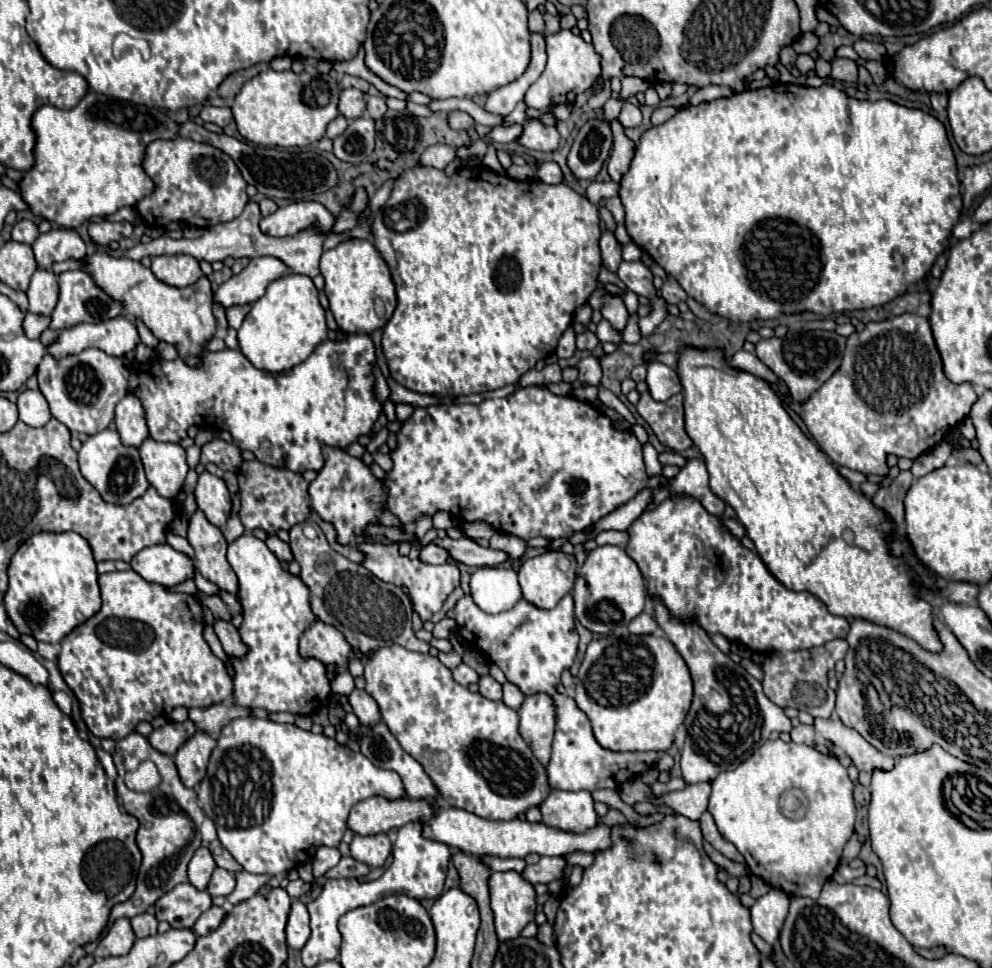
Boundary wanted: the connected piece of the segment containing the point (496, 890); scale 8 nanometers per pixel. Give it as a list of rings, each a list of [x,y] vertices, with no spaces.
[[[514,870],[492,872],[488,878],[488,886],[498,938],[516,938],[522,932],[522,928],[534,920],[534,886]]]

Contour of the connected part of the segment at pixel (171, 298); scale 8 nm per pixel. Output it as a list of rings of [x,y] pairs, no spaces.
[[[92,252],[86,256],[88,270],[94,282],[106,290],[112,298],[118,298],[124,304],[126,314],[140,318],[158,340],[174,344],[186,362],[198,362],[200,352],[204,350],[206,340],[214,334],[216,320],[212,314],[212,288],[206,276],[196,284],[186,288],[174,288],[160,282],[150,268],[142,266],[130,258],[110,258],[102,252]]]

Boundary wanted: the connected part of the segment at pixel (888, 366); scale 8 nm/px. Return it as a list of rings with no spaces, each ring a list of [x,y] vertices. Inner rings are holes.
[[[904,312],[894,318],[870,322],[864,326],[862,332],[854,332],[852,336],[848,336],[840,368],[806,402],[790,402],[790,408],[802,418],[808,434],[830,456],[834,464],[858,470],[862,474],[884,476],[888,474],[886,466],[888,454],[914,460],[932,446],[938,446],[944,434],[948,432],[948,426],[952,432],[970,414],[974,398],[976,392],[970,382],[954,384],[944,376],[940,352],[934,344],[930,330],[930,320]],[[872,418],[874,432],[868,426]]]

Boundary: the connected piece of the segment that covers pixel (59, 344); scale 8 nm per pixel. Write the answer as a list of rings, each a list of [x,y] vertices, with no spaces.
[[[126,316],[98,322],[98,324],[76,324],[64,330],[58,330],[58,338],[46,346],[46,352],[52,358],[64,358],[80,354],[86,348],[98,348],[110,356],[124,356],[134,350],[140,342],[136,326]]]

